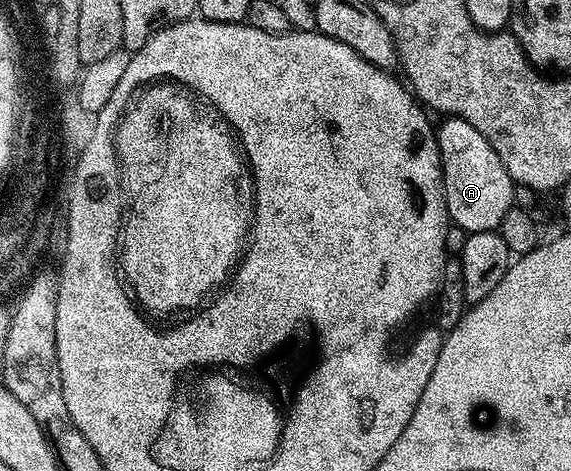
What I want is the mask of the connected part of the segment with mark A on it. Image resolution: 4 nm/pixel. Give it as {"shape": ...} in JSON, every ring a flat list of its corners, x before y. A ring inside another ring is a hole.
{"shape":[[448,117,436,129,440,148,440,170,444,180,444,198,449,222,465,229,467,234,499,230,512,204,512,176,502,167,502,159,490,143,466,123,466,119]]}

